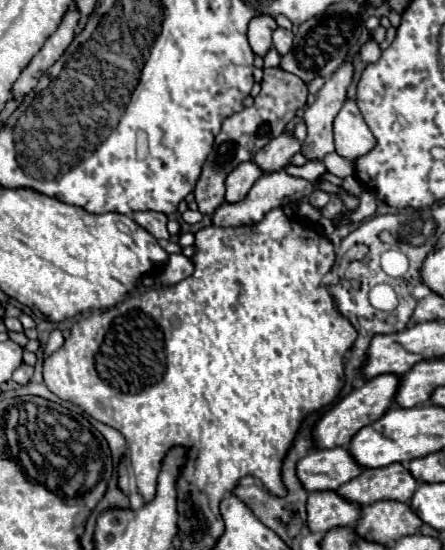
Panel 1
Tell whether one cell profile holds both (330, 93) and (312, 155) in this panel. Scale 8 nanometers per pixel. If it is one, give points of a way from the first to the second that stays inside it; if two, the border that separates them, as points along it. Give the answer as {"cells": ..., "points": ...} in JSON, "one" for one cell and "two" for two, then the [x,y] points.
{"cells":"one","points":[[319,124]]}

